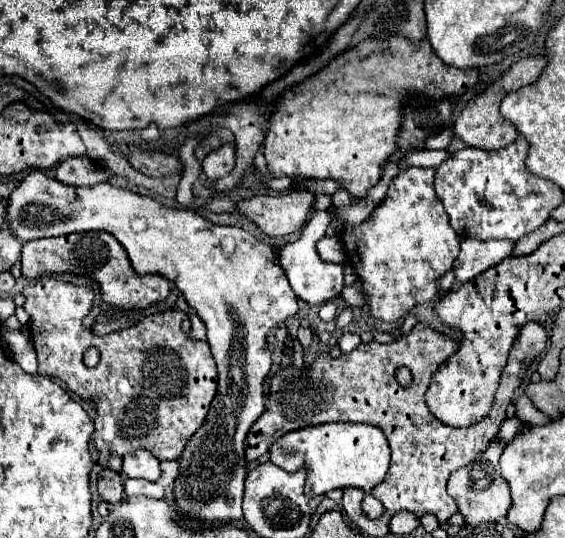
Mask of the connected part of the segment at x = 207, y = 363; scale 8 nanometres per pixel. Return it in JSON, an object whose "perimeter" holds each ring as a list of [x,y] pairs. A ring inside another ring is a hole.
{"perimeter":[[[42,277],[24,287],[22,293],[26,295],[24,309],[30,313],[30,333],[34,349],[38,353],[38,373],[56,377],[64,381],[66,387],[76,395],[94,401],[94,447],[104,455],[116,453],[122,457],[126,453],[134,453],[136,449],[148,449],[160,461],[180,459],[188,437],[192,437],[202,427],[202,421],[206,419],[206,413],[210,409],[210,401],[218,391],[218,369],[214,365],[214,357],[210,357],[208,343],[188,339],[180,327],[180,323],[188,315],[178,309],[154,313],[142,319],[136,327],[98,337],[92,335],[90,327],[84,327],[84,319],[92,309],[92,289],[76,287],[54,277]],[[88,347],[96,347],[100,351],[100,361],[96,367],[86,367],[82,361]]]}

